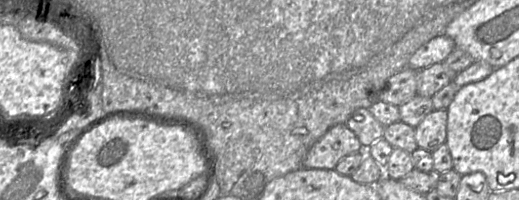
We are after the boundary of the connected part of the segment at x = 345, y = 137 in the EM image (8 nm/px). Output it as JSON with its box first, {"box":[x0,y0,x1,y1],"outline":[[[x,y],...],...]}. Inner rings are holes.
{"box":[302,125,361,169],"outline":[[[345,125],[332,126],[309,149],[302,168],[335,169],[345,156],[361,153],[361,143],[357,136]]]}

